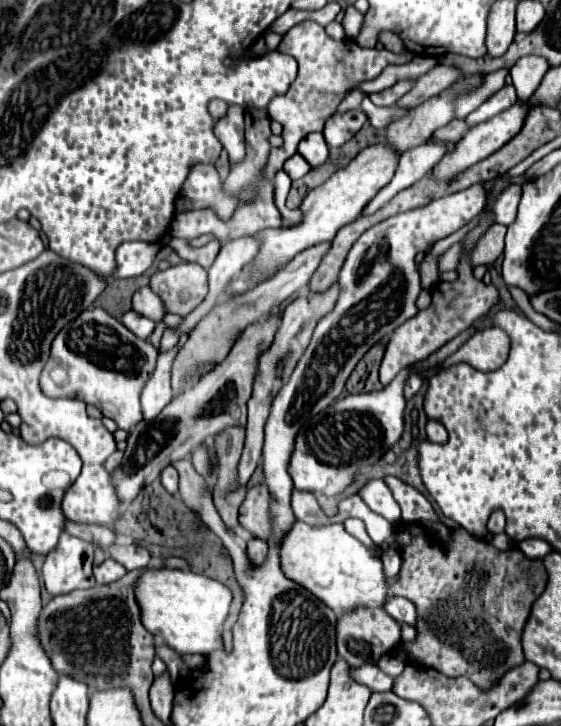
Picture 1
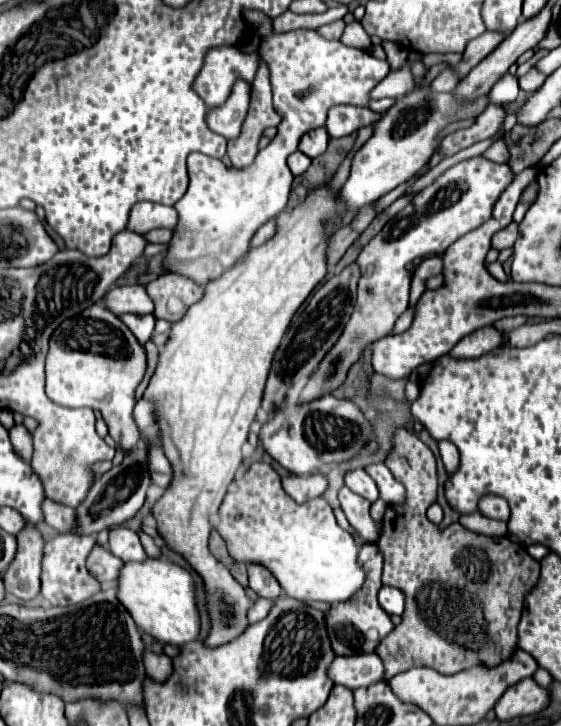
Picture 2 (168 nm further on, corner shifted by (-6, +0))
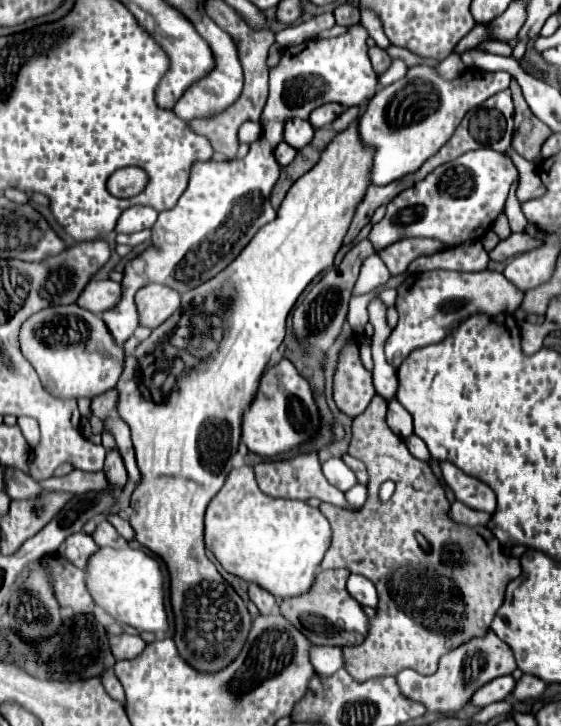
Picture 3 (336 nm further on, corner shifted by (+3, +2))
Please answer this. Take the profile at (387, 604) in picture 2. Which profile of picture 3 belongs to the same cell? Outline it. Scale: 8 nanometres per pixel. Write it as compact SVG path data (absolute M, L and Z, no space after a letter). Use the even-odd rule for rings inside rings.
M351 575L347 579L347 591L361 605L369 605L369 607L375 607L377 605L377 589L363 575Z

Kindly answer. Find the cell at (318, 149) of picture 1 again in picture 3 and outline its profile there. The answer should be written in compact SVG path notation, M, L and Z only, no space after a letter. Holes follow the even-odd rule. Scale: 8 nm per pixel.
M299 117L287 119L285 129L283 129L283 137L291 147L301 149L303 145L307 145L307 141L311 141L311 135L313 135L313 127L307 119L299 119Z

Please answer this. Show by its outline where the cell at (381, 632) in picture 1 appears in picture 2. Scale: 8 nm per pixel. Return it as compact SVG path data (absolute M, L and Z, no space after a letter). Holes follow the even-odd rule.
M364 543L360 549L360 563L366 569L368 581L360 589L360 595L338 603L328 613L328 635L332 635L332 649L336 655L360 655L360 653L374 653L380 641L394 629L390 615L378 605L378 591L382 587L382 553L376 543Z

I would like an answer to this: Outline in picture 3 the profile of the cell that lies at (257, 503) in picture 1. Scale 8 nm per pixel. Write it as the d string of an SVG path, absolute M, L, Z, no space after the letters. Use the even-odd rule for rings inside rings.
M243 465L239 469L233 469L221 491L211 499L205 513L205 547L215 555L215 559L221 563L221 567L247 581L255 583L261 589L271 591L275 597L295 597L299 593L305 593L311 587L311 581L315 581L315 573L319 571L319 561L323 559L323 553L327 551L327 545L331 543L331 529L329 521L319 513L317 507L309 507L305 501L291 501L291 499L275 499L265 495L257 487L257 479L253 473L253 467Z

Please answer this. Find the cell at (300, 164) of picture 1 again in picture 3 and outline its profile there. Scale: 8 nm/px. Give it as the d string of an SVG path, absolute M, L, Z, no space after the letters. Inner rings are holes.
M281 141L277 147L275 147L275 157L277 157L277 161L279 161L279 165L289 165L293 159L295 159L295 149L289 145L289 143L285 143L285 141Z

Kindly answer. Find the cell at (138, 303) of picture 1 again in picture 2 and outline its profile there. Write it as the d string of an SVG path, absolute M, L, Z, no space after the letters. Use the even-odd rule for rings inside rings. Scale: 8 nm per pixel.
M120 285L108 291L106 295L106 307L114 311L116 315L124 313L152 313L154 301L148 297L144 285Z

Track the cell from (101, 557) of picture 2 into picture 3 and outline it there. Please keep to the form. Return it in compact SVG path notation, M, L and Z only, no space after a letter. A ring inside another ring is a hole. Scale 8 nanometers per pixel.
M79 531L79 533L73 533L69 535L63 545L57 549L59 555L63 555L67 561L71 561L75 567L79 569L85 569L87 565L87 559L91 557L91 553L97 551L97 545L95 541L91 539L91 535Z

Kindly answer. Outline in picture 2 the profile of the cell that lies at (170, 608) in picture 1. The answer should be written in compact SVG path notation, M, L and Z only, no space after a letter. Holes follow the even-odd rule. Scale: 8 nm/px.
M148 559L148 563L126 563L120 573L120 601L132 611L136 625L162 643L182 647L200 635L200 611L194 599L194 577L176 563Z

